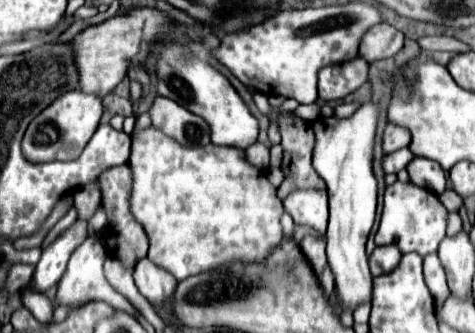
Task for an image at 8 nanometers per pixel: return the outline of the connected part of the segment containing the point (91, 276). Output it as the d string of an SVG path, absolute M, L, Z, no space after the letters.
M88 237L70 257L68 267L62 275L62 279L58 281L58 291L56 291L56 301L58 305L68 305L68 307L76 307L88 301L106 301L112 307L120 309L120 311L128 311L132 317L138 317L138 309L124 297L120 295L104 277L104 265L106 261L106 249L102 247L102 243L96 237Z

